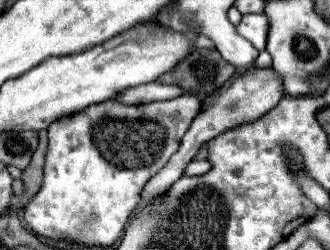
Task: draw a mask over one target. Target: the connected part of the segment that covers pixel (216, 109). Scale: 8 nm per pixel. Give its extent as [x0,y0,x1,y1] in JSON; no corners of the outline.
[140,68,284,202]

